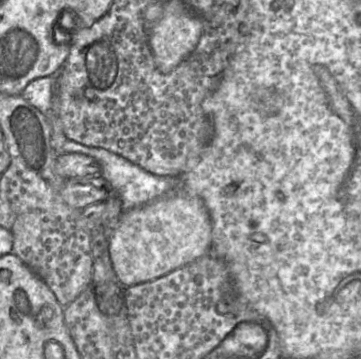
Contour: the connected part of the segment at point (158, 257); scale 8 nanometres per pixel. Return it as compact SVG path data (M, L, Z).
M176 193L123 211L109 252L120 283L128 288L195 262L211 250L211 245L212 221L204 202L194 195Z

